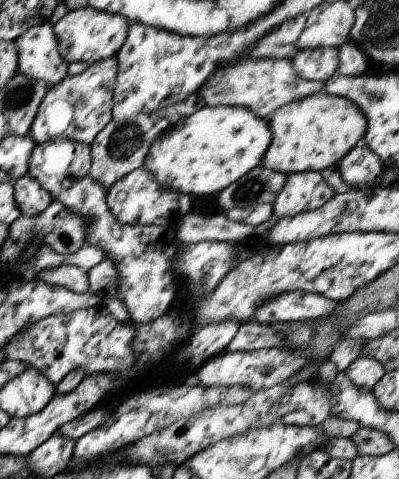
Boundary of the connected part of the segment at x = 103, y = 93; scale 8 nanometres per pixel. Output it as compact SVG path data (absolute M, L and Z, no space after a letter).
M115 57L107 58L88 66L88 69L75 76L66 76L60 83L48 89L33 119L29 134L37 144L45 144L56 138L71 139L83 144L91 143L96 135L113 118L113 89L118 64Z

